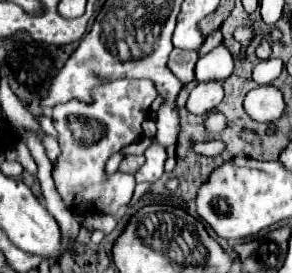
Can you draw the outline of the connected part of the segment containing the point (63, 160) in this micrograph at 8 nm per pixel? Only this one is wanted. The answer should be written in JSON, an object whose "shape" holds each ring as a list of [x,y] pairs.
{"shape":[[[101,79],[101,85],[91,91],[91,99],[93,99],[91,103],[73,99],[73,101],[53,107],[53,125],[59,133],[57,141],[61,147],[61,153],[53,165],[53,181],[55,181],[55,189],[59,191],[63,203],[71,211],[93,205],[95,209],[103,213],[115,215],[121,207],[129,205],[133,189],[135,189],[134,175],[119,171],[113,175],[107,175],[105,163],[115,151],[121,151],[125,145],[137,141],[143,135],[141,123],[149,117],[149,107],[155,97],[157,97],[157,89],[149,79]]]}

